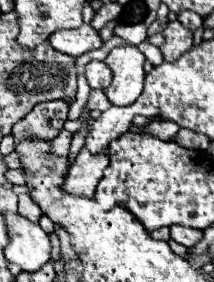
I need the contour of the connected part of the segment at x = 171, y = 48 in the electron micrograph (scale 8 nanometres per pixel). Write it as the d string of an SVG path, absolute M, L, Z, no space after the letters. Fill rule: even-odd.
M179 21L167 23L163 35L165 35L165 43L161 45L161 53L165 61L175 61L193 47L193 33L185 29Z

